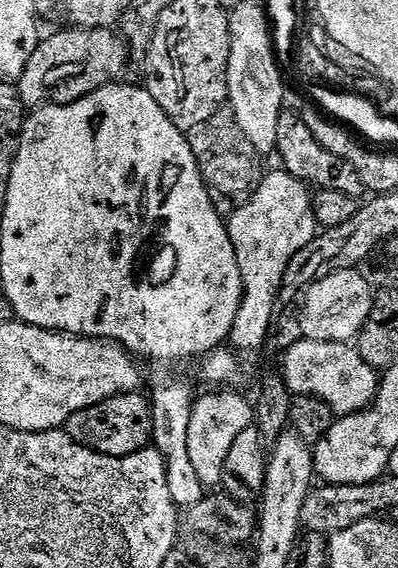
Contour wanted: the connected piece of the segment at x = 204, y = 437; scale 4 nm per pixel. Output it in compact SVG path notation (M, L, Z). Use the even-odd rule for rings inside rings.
M212 390L209 396L204 396L195 401L190 416L190 435L186 438L186 448L190 450L190 463L194 465L194 471L204 483L205 489L219 489L224 482L226 470L226 457L230 455L230 446L238 439L242 430L253 427L254 408L248 404L236 392L224 392L228 390Z

